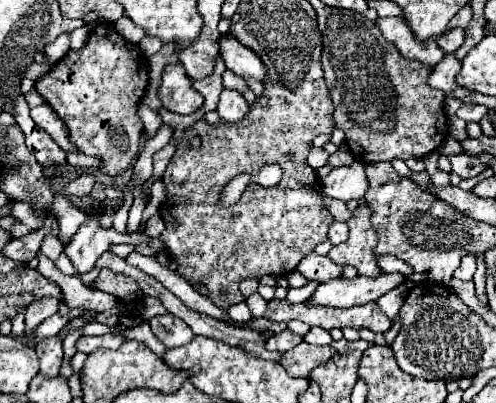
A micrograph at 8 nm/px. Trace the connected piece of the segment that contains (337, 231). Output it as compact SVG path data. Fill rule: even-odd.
M334 222L334 224L330 224L328 240L332 244L342 244L346 238L348 238L348 226L346 226L346 222Z

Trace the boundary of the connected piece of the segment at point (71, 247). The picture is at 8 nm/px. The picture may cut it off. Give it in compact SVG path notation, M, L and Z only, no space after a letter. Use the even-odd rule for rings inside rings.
M88 220L64 246L64 254L70 258L74 268L80 268L80 274L86 274L94 268L96 260L110 248L110 244L120 244L120 242L138 246L138 244L150 244L150 238L142 232L118 234L114 228L104 230L100 228L98 220Z

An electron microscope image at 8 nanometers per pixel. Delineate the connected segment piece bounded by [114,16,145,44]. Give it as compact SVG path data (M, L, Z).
M122 16L120 20L116 20L116 22L114 22L114 30L116 30L122 38L132 42L132 44L138 44L145 35L144 30L138 28L138 26L134 26L128 16Z

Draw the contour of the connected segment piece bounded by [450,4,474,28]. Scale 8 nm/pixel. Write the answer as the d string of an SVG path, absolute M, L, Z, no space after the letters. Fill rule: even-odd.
M466 4L466 6L456 14L456 18L452 18L450 28L452 28L452 26L462 26L462 28L466 28L466 26L472 22L472 18L474 18L474 10L472 10L470 4Z

